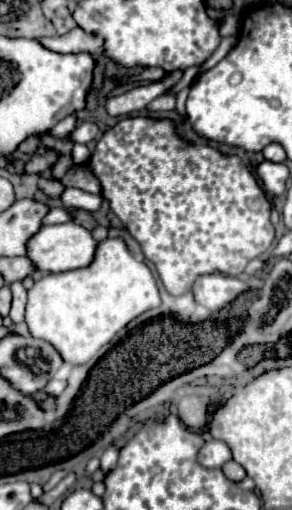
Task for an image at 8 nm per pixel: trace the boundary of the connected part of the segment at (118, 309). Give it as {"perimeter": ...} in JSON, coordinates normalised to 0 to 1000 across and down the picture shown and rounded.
{"perimeter":[[[370,465],[329,480],[322,512],[301,524],[164,535],[96,571],[89,633],[110,661],[178,673],[240,712],[301,708],[418,641],[479,614],[541,602],[548,575],[493,512],[466,512],[418,465]]]}

